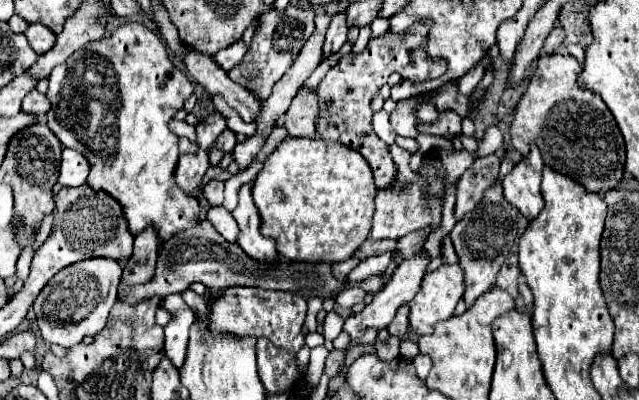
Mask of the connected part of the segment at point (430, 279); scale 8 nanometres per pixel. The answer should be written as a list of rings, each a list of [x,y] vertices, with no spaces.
[[[441,265],[439,269],[425,275],[419,293],[409,301],[409,323],[417,335],[433,331],[437,321],[449,319],[461,299],[465,281],[459,265]]]

